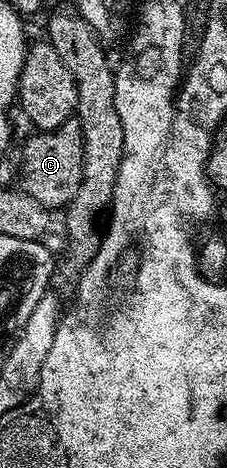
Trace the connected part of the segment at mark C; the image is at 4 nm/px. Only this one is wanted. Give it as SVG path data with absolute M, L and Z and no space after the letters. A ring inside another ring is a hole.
M74 119L52 131L34 132L24 145L25 153L20 154L20 192L52 209L69 206L75 199L79 191L79 183L83 179L85 144L81 134L81 122Z

